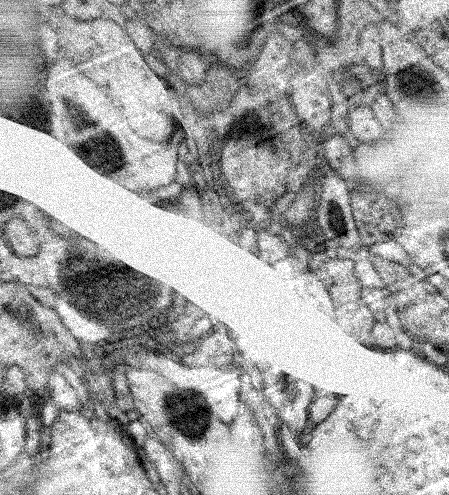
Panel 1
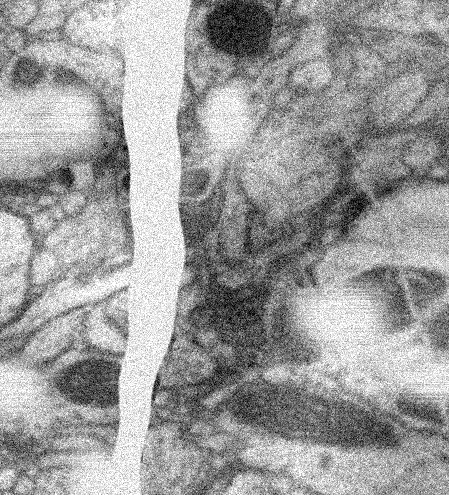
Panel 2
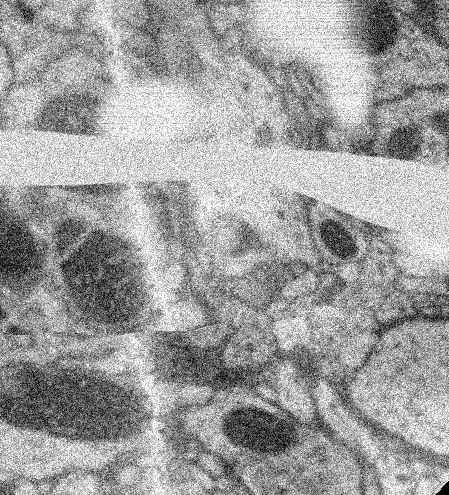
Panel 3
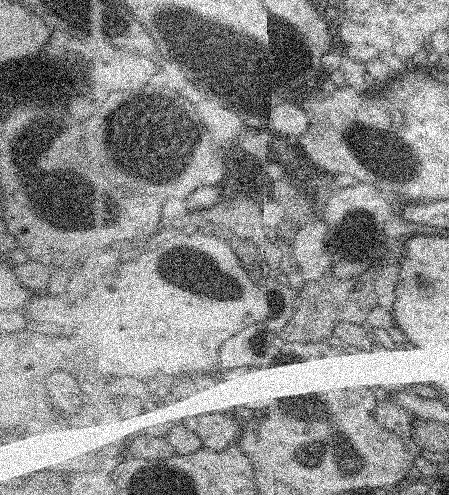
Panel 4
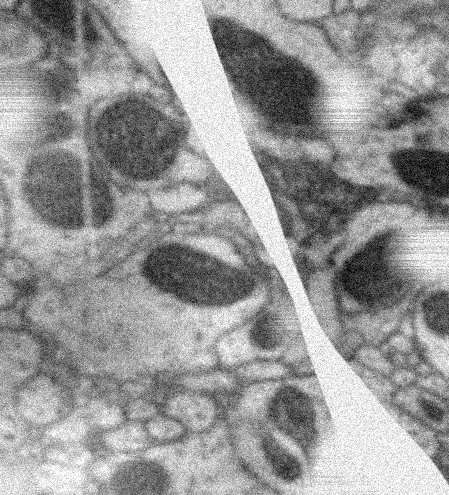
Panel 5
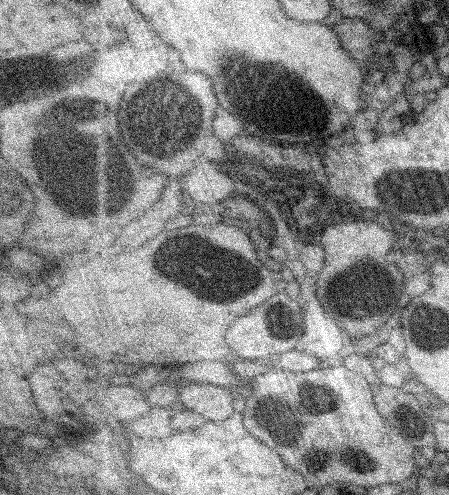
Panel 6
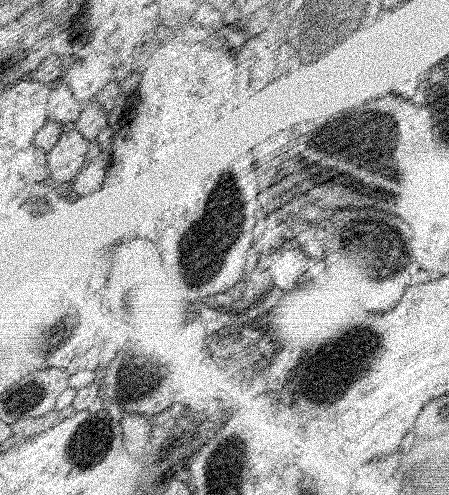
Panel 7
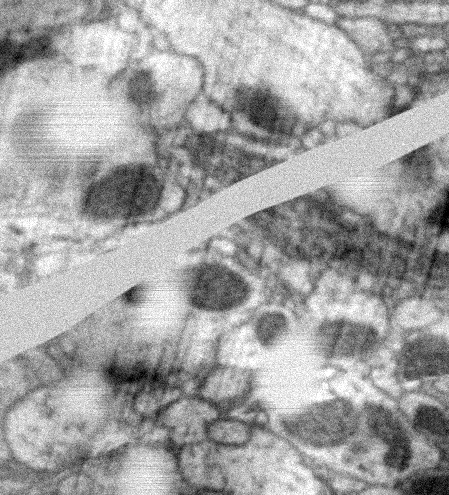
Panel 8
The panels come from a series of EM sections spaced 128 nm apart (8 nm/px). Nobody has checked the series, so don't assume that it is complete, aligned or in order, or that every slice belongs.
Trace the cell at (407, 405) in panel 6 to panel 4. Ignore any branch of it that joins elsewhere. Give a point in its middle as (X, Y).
(393, 416)

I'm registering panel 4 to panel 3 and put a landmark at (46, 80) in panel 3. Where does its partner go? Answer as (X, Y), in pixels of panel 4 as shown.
(2, 193)

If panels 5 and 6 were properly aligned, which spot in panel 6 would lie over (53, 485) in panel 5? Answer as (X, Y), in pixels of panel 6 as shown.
(82, 469)

